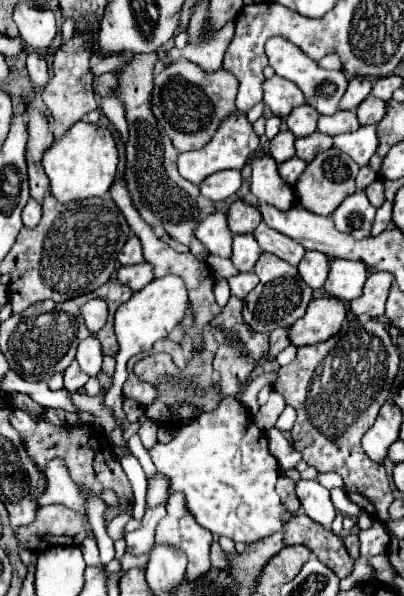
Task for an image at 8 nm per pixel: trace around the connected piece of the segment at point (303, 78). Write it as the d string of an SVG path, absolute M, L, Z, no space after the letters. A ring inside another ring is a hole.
M271 38L265 44L265 52L269 58L269 66L275 70L275 74L295 82L303 90L307 104L311 104L319 114L335 114L339 110L339 100L345 94L347 84L349 84L349 80L345 78L345 74L341 70L319 68L315 60L305 56L295 44L291 44L289 40L283 40L283 38Z

